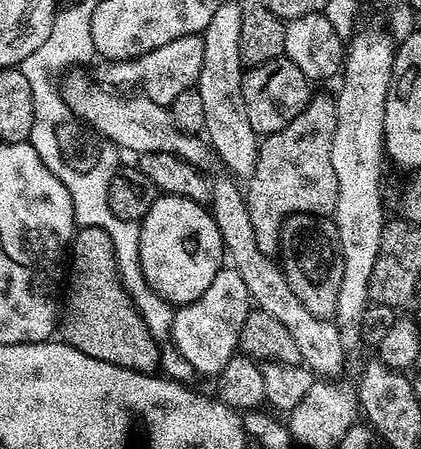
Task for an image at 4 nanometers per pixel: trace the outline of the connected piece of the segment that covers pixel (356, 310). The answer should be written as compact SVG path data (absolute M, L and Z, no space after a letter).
M365 28L353 33L344 53L343 77L345 81L341 89L335 92L337 102L337 121L335 122L335 138L331 138L331 167L335 170L335 178L339 181L339 202L333 212L332 219L337 226L337 237L343 258L343 282L339 282L339 302L337 303L336 323L344 329L346 341L358 339L358 325L366 309L370 307L369 282L371 269L375 266L375 258L379 252L379 238L383 234L383 226L387 213L381 209L381 160L385 155L385 131L383 118L387 106L387 90L393 73L393 53L395 40L388 31L380 32L377 28Z

